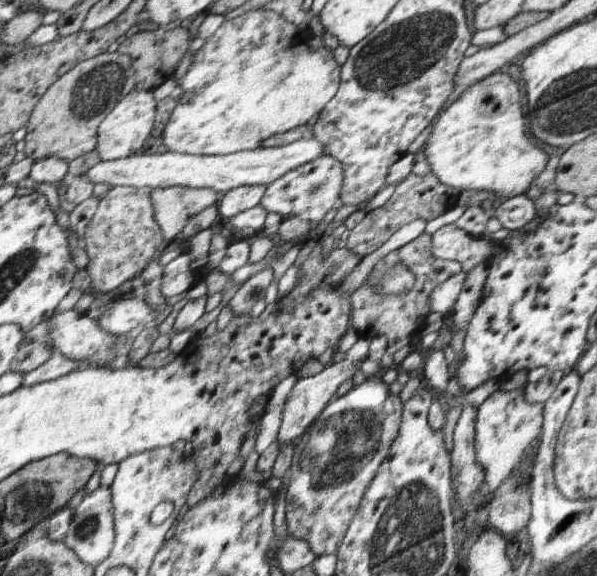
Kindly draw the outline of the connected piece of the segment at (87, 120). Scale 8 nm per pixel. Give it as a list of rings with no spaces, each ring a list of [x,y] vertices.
[[[104,53],[75,66],[70,75],[62,76],[50,95],[38,104],[34,119],[26,125],[25,157],[42,160],[57,156],[72,161],[97,148],[98,129],[112,108],[130,91],[135,90],[137,73],[132,70],[131,57],[126,54]]]

